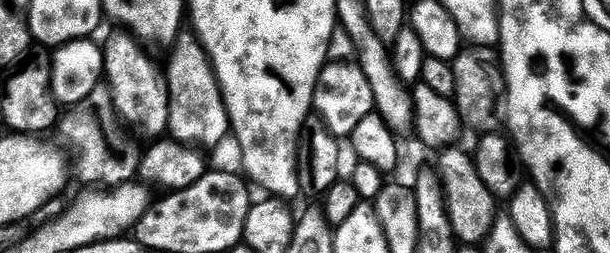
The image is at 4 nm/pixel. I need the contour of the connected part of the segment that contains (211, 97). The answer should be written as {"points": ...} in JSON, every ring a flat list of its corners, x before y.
{"points":[[179,35,174,41,170,52,170,65,165,65,166,85,170,87,170,126,169,135,175,140,181,140,191,146,199,146,201,149,214,148,225,136,231,135,230,116,226,113,226,103,222,97,222,87,218,85,218,75,214,72,214,63,206,53,205,46,197,35]]}

